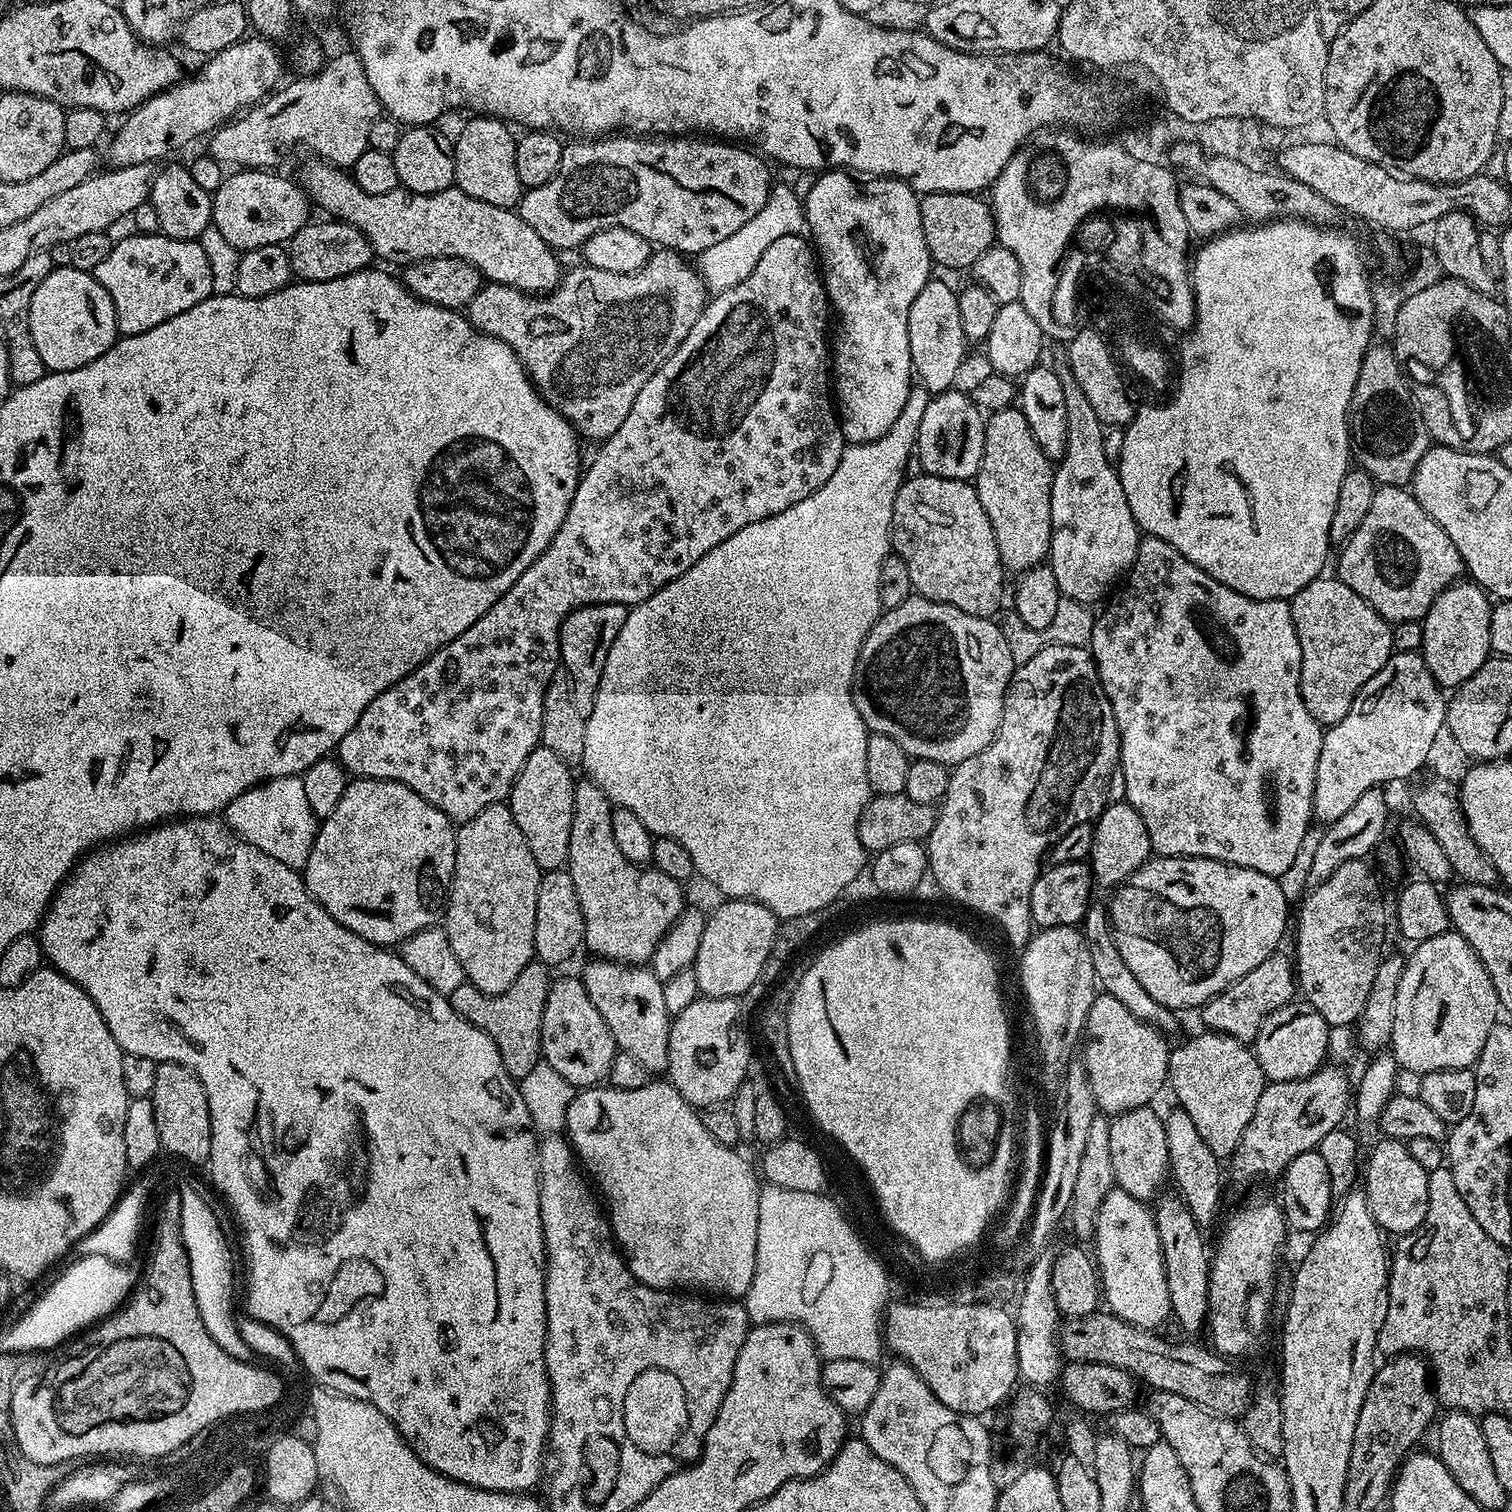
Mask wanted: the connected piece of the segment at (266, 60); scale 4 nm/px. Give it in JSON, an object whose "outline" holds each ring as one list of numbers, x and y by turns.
{"outline":[[263,38,252,39,242,39,234,46,226,46,226,50,215,52,213,56,203,61,204,69,201,72,194,73,189,80,181,79,171,88,156,93,155,96,144,101,140,107,133,108,131,112,127,113,123,117,124,125,113,134,112,141,110,141,111,136,107,141,109,144,106,160,109,160,109,165,112,168,125,168,139,164,152,164,160,159,163,161,168,158,163,158,163,156,168,156,171,152,186,147,191,140,196,140,199,136,207,137,215,132,220,125,228,123,229,120,265,99,281,83,280,60,282,64,282,56,281,53,280,56,276,53,277,45,273,41]]}

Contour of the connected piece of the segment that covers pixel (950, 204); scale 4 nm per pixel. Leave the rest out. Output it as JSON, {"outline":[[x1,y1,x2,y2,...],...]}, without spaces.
{"outline":[[926,192,920,196,920,213,922,214,922,234,926,238,926,246,930,250,933,261,937,265,948,266,959,270,971,269,972,265,978,262,978,258,982,258,982,254,986,254,986,250,993,247,996,240,996,220,992,217,992,210,987,199,979,200,979,195,971,192]]}

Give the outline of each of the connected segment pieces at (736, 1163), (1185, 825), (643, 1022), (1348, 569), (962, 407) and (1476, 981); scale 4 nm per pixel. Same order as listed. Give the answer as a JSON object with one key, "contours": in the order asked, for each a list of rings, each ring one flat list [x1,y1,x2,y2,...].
{"contours":[[[649,1082,638,1090,593,1086,577,1091,565,1115,566,1139,572,1145,577,1161,598,1192,600,1187,599,1195,606,1205,606,1215,609,1224,612,1225,613,1237,622,1249,628,1268,634,1274,634,1278,638,1278,638,1282,651,1288,665,1290,695,1290,697,1293,711,1294,716,1298,743,1298,750,1290,750,1282,754,1282,754,1266,758,1254,758,1202,762,1184,758,1179,757,1169,753,1165,752,1169,739,1156,736,1148,727,1148,722,1146,722,1142,714,1142,714,1138,706,1131,706,1126,702,1126,700,1112,688,1104,686,1098,682,1098,682,1094,678,1094,672,1083,663,1083]],[[1145,535,1137,546,1137,556,1126,573,1124,589,1116,601,1095,617,1092,625,1090,651,1106,690,1106,698,1114,710,1114,718,1120,735,1120,761,1124,775,1126,802,1146,822,1146,834,1150,834,1152,850,1158,856,1197,856,1221,860,1234,866,1246,866,1258,870,1258,874,1279,877,1294,862,1298,846,1313,827,1312,799,1314,778,1318,770,1318,754,1322,754,1325,729,1306,710,1300,693,1302,670,1302,646,1298,642,1296,627,1292,621,1292,605,1288,600,1255,600,1238,594,1222,582,1210,578,1194,562,1182,558,1170,542]],[[599,958,589,961,582,973,586,994,590,994,590,1002,594,1002,594,1007,602,1014,617,1049,634,1054,650,1074,667,1073,670,1017,662,998,662,981,648,966,619,964]],[[1394,484,1377,487,1362,526,1350,534,1339,552,1340,561,1336,564,1339,580,1392,624,1423,621,1437,594,1457,583,1465,571,1446,530,1422,510,1407,487]],[[949,390,933,395,926,406,926,414,922,414,922,422,918,426,916,435,915,455,920,456,920,464,925,473,938,478,950,478,951,480,971,481,982,462,982,450,984,449,984,422,985,417,981,409,973,400,973,397,966,391,956,392]],[[1455,930,1438,934,1426,942,1415,945,1404,961,1402,978,1398,982,1398,998,1394,1002,1394,1030,1390,1041,1390,1053,1397,1065,1408,1072,1423,1074,1450,1070,1451,1068,1472,1068,1486,1046,1486,1037,1498,1023,1502,1009,1500,999,1494,990,1494,982,1480,961,1480,955]]]}

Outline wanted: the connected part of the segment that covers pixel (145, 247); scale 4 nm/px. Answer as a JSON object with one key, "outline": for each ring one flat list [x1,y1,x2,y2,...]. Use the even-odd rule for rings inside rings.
{"outline":[[163,234,131,235,113,243,110,254,94,273,102,290,110,294,110,302,114,302,120,336,154,330,154,326,162,326,162,322,213,295,210,262,199,240,175,240]]}

